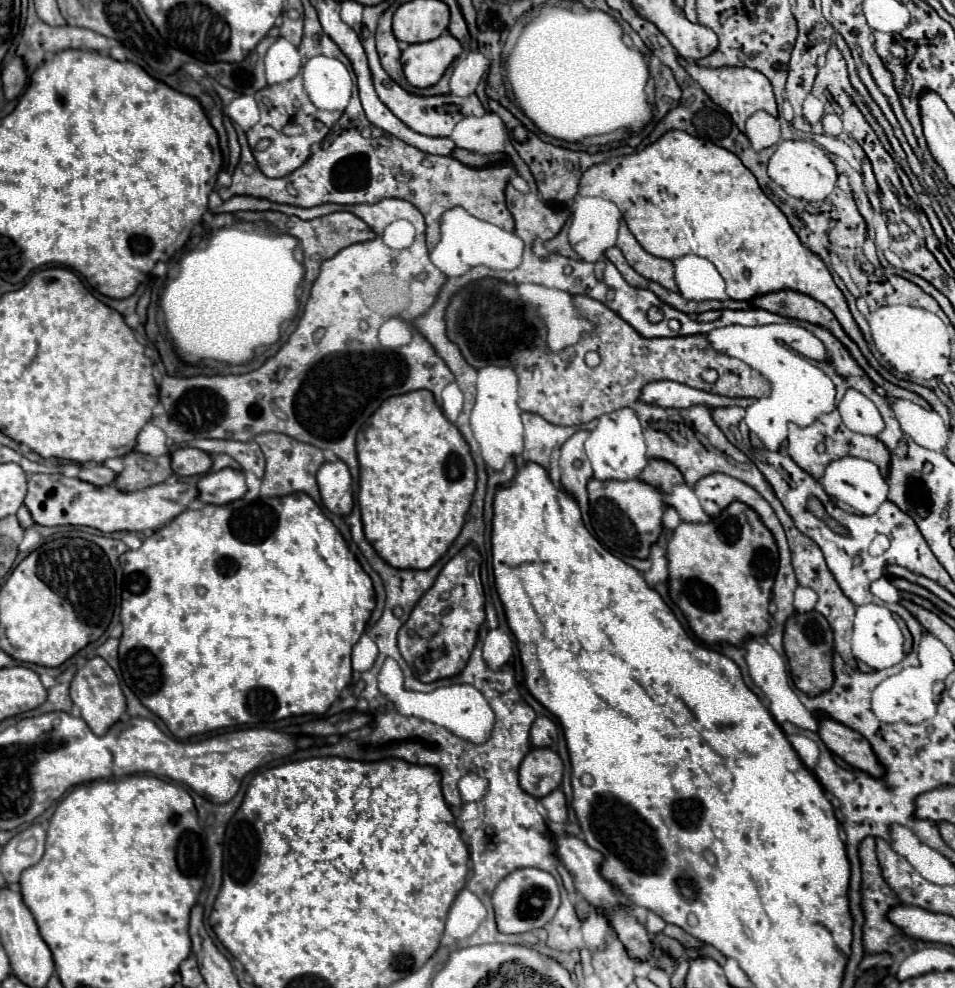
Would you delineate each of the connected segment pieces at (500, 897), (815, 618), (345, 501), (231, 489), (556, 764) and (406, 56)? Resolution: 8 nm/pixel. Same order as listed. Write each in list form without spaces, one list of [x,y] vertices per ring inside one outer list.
[[[518,868],[496,886],[492,904],[496,910],[498,930],[506,934],[522,934],[532,928],[546,926],[560,906],[560,890],[552,874],[538,868]]]
[[[816,610],[806,612],[806,614],[798,614],[798,612],[792,614],[786,622],[784,650],[786,650],[788,664],[790,664],[794,686],[798,690],[802,690],[806,696],[818,696],[832,688],[834,684],[834,672],[832,672],[834,640],[832,640],[832,628],[822,614],[818,614]]]
[[[342,460],[324,462],[316,478],[322,494],[322,504],[338,516],[350,514],[354,508],[354,496],[352,496],[352,478],[348,466]]]
[[[224,468],[214,474],[204,474],[198,484],[198,502],[202,504],[228,504],[232,500],[238,500],[246,492],[244,472]]]
[[[532,748],[520,764],[520,786],[534,798],[556,790],[562,782],[562,760],[550,748]]]
[[[444,32],[440,38],[430,42],[410,44],[402,52],[406,80],[416,88],[434,86],[460,52],[462,46],[450,32]]]

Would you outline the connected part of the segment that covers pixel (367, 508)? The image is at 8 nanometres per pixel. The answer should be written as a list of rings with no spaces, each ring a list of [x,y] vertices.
[[[430,390],[386,398],[356,436],[359,463],[358,504],[364,534],[384,562],[400,570],[430,568],[460,534],[476,490],[476,466],[460,430],[442,414]]]

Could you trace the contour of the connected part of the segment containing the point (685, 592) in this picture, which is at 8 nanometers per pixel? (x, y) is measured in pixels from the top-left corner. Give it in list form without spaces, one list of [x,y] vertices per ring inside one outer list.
[[[742,502],[730,504],[718,518],[708,524],[682,522],[668,542],[668,588],[672,602],[684,612],[692,632],[706,644],[728,642],[742,646],[752,636],[764,636],[770,628],[770,592],[778,570],[778,548],[772,534],[758,516]]]

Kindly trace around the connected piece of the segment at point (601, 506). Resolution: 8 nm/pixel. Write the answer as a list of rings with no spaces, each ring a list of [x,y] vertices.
[[[590,480],[588,482],[588,498],[590,498],[590,520],[594,528],[594,536],[598,542],[620,558],[640,558],[646,560],[650,556],[652,544],[658,542],[662,534],[662,516],[666,510],[664,494],[660,488],[646,484],[642,480]]]

